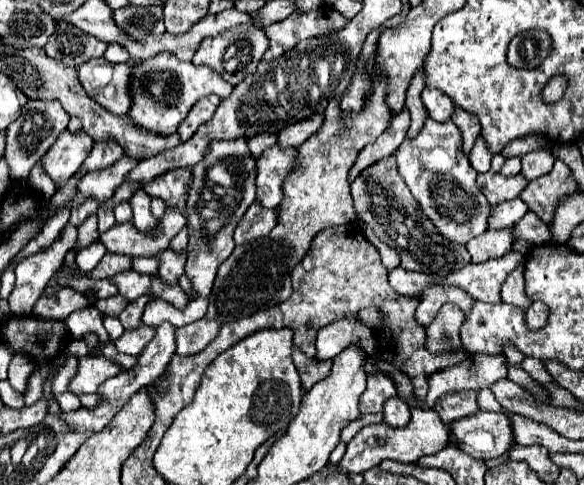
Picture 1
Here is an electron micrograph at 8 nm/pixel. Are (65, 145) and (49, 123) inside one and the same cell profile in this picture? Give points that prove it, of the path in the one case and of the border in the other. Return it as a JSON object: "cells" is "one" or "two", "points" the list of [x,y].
{"cells":"two","points":[[42,160],[42,158],[45,156],[45,153],[47,153],[47,151],[49,151],[49,149],[55,144],[57,137],[67,128]]}

